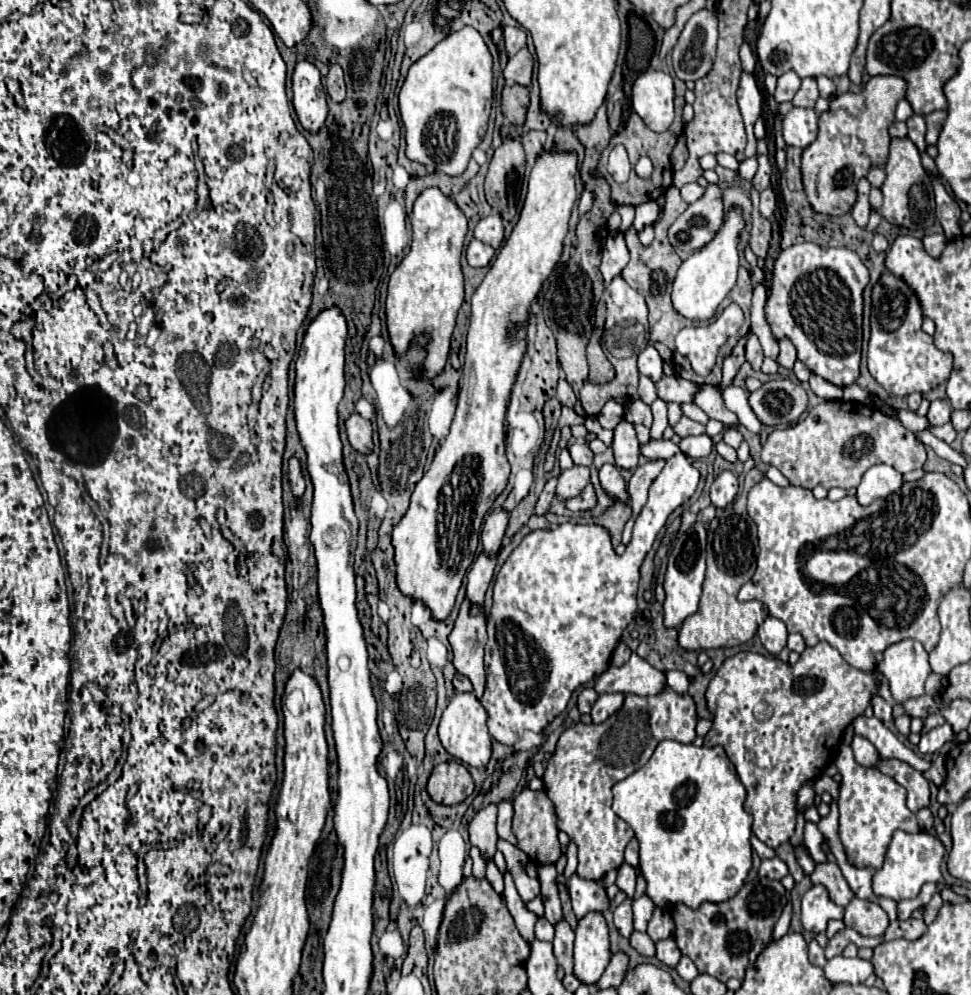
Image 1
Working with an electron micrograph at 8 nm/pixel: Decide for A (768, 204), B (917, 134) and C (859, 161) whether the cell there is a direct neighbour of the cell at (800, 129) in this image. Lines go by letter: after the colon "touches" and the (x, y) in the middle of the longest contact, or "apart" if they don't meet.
A: apart
B: apart
C: touches (817, 133)

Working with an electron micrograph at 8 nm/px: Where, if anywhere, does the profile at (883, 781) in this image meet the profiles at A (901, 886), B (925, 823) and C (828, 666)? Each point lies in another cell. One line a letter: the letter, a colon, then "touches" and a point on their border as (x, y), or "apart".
A: touches (890, 841)
B: touches (917, 821)
C: touches (837, 752)

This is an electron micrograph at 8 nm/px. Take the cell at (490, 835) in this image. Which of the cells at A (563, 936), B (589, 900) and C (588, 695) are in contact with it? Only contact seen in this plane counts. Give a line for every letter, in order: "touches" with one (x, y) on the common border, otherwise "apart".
A: apart
B: apart
C: apart

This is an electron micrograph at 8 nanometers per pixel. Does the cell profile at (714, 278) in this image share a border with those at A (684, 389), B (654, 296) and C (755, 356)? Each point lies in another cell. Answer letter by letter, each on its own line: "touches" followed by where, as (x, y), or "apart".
A: apart
B: touches (671, 292)
C: apart

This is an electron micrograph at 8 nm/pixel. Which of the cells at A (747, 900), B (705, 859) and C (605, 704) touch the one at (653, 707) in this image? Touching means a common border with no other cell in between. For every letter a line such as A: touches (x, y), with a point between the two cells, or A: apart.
A: apart
B: touches (632, 773)
C: touches (613, 714)

